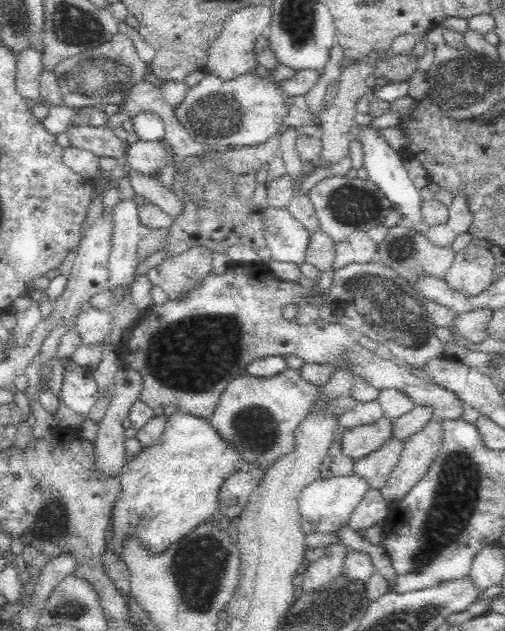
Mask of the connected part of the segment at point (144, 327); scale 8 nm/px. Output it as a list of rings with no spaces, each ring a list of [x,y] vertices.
[[[260,263],[227,268],[221,274],[207,274],[202,283],[186,296],[169,296],[163,303],[152,303],[141,311],[139,320],[129,329],[129,337],[116,347],[122,364],[134,369],[143,380],[143,389],[137,399],[151,409],[161,407],[168,411],[180,409],[197,417],[208,418],[230,381],[246,373],[250,363],[260,357],[296,355],[304,363],[343,365],[350,361],[352,372],[381,391],[395,388],[411,398],[414,406],[429,406],[435,421],[459,419],[463,413],[463,401],[455,392],[412,373],[399,361],[378,357],[359,345],[349,326],[318,319],[313,324],[301,325],[283,317],[283,308],[291,299],[305,295],[305,288],[297,282],[279,280]]]

